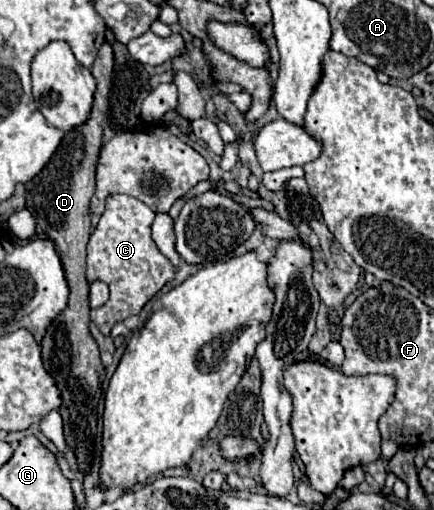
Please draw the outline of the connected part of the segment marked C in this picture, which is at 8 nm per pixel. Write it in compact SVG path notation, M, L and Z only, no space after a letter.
M109 195L107 207L99 219L99 225L91 233L87 243L87 281L103 281L109 285L109 301L91 311L91 321L99 327L103 335L109 335L115 323L139 315L143 305L175 277L175 267L157 249L151 239L151 223L155 213L139 199L131 195Z

